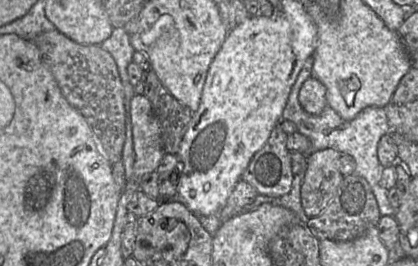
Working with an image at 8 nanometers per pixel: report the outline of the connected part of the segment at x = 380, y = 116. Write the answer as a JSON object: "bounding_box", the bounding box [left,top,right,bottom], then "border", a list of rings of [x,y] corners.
{"bounding_box":[282,57,395,216],"border":[[[313,57],[306,60],[294,85],[292,86],[288,101],[282,113],[283,120],[292,121],[297,132],[306,136],[311,142],[311,154],[322,149],[333,148],[341,154],[348,154],[355,160],[356,167],[353,174],[365,178],[377,200],[381,216],[395,216],[394,209],[388,199],[388,190],[380,185],[384,167],[378,160],[378,144],[381,137],[390,132],[390,127],[385,109],[382,107],[366,107],[351,121],[345,121],[330,106],[326,106],[319,115],[307,113],[299,102],[299,92],[302,84],[313,74]]]}

